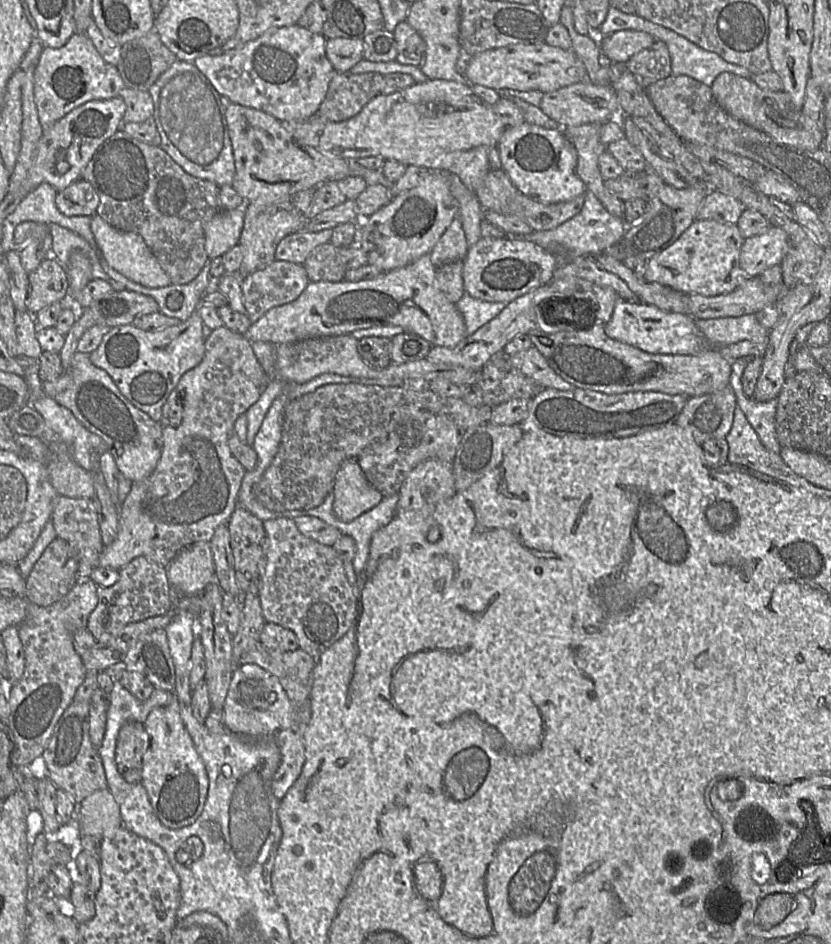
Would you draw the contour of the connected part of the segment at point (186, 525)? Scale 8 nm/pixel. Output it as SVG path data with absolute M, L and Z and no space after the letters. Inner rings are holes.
M225 326L207 332L205 339L205 354L202 361L194 368L185 372L174 389L174 392L182 399L182 421L178 426L163 428L161 457L154 471L149 476L143 480L132 482L128 495L119 505L119 525L116 539L111 545L103 548L96 567L121 569L137 557L145 557L148 561L166 567L181 550L198 542L209 542L213 538L217 528L221 524L227 523L239 503L239 492L242 480L247 472L232 454L228 441L234 431L235 421L241 414L246 413L249 407L259 399L268 383L268 379L267 374L254 354L252 342L243 334L232 332Z

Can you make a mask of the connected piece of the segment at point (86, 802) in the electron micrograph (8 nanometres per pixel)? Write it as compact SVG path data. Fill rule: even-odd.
M108 788L97 790L83 799L77 805L76 820L80 835L94 836L98 839L113 835L117 828L123 826L119 805Z

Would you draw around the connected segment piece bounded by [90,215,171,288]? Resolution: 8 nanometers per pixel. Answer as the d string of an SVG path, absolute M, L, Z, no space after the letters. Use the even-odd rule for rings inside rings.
M95 215L91 217L90 228L98 250L109 267L147 288L162 288L171 284L157 258L140 235L115 229Z

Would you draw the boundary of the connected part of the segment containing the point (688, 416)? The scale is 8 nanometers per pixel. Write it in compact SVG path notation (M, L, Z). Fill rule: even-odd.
M731 386L723 390L701 396L689 397L676 423L686 429L701 446L708 439L725 439L731 430L734 411L737 407L736 396Z

